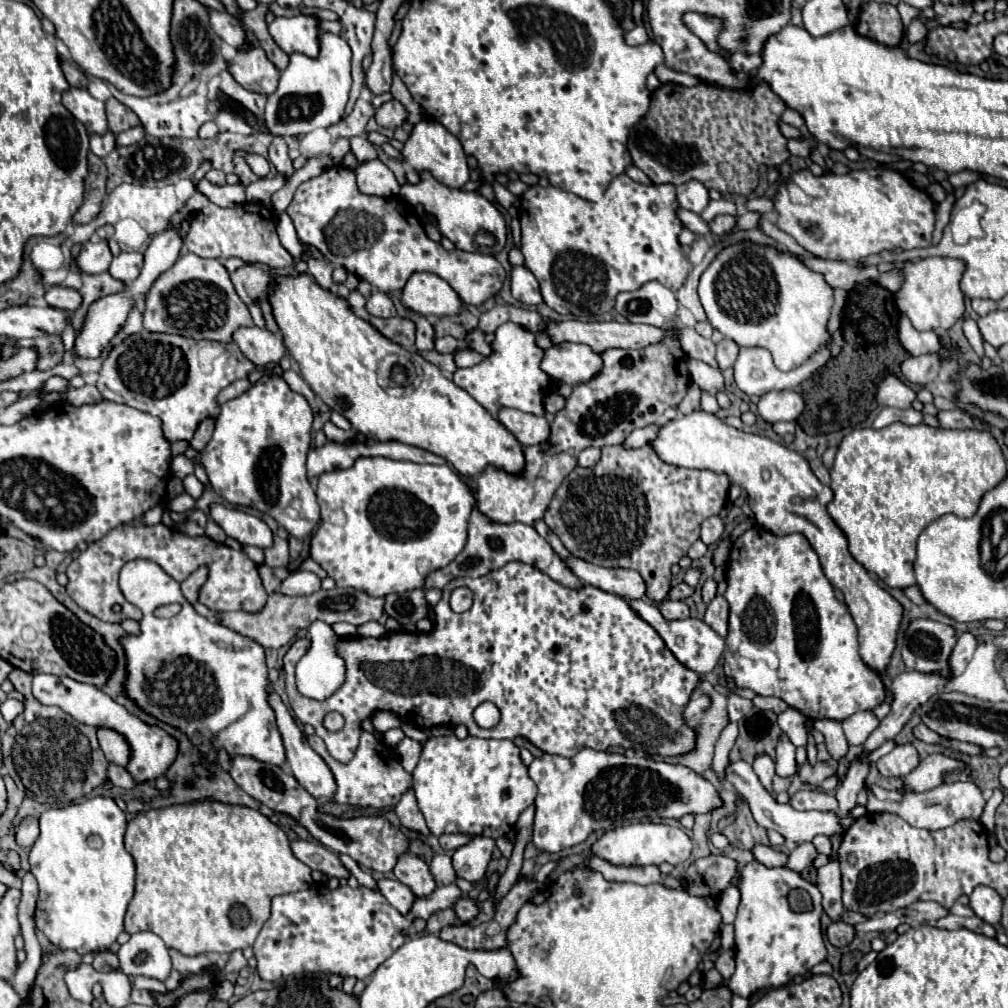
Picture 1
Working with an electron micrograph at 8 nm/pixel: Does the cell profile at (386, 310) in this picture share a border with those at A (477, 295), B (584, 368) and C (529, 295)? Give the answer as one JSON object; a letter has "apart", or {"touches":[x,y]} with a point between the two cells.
{"A":{"touches":[381,290]},"B":"apart","C":"apart"}

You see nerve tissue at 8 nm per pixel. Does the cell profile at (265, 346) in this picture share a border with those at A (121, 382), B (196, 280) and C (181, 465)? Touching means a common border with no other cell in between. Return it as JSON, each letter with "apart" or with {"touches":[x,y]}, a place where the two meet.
{"A":{"touches":[243,354]},"B":{"touches":[238,328]},"C":"apart"}

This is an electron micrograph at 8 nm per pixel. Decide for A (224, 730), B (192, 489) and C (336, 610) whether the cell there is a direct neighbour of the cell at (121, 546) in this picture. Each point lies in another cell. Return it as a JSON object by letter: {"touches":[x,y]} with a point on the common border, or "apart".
{"A":{"touches":[153,562]},"B":"apart","C":{"touches":[227,611]}}

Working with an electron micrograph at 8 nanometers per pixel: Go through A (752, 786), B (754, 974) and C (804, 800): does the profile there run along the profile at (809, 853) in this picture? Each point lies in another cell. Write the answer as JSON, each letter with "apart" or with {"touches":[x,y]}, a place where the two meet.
{"A":{"touches":[802,842]},"B":{"touches":[791,869]},"C":"apart"}

